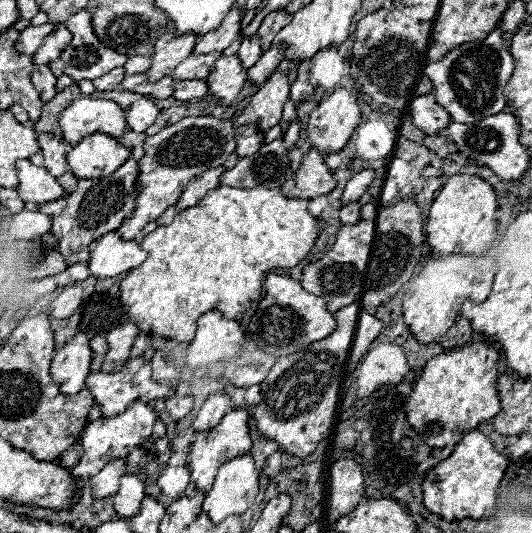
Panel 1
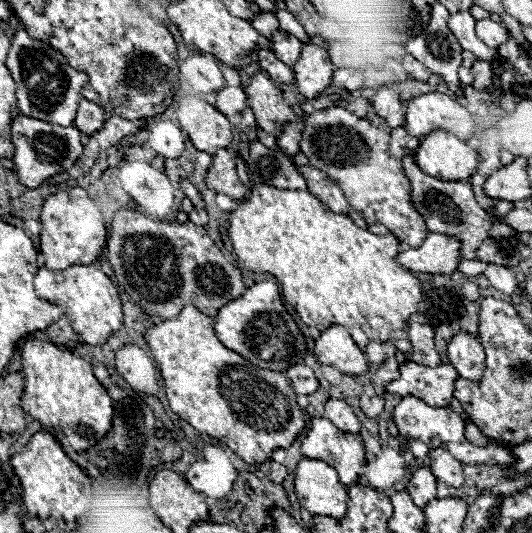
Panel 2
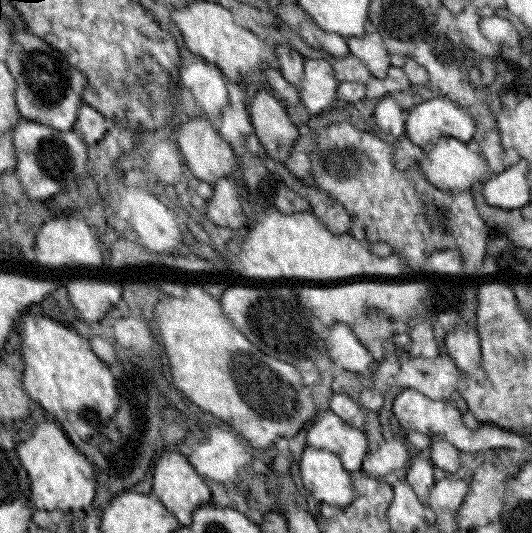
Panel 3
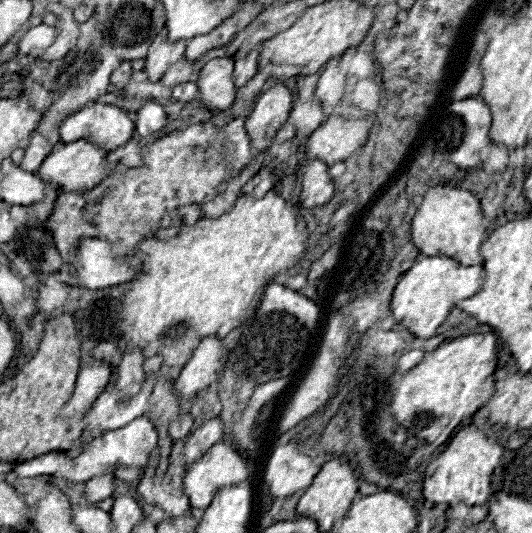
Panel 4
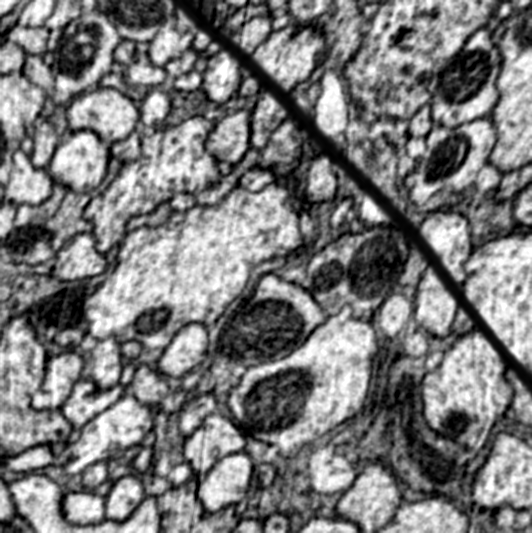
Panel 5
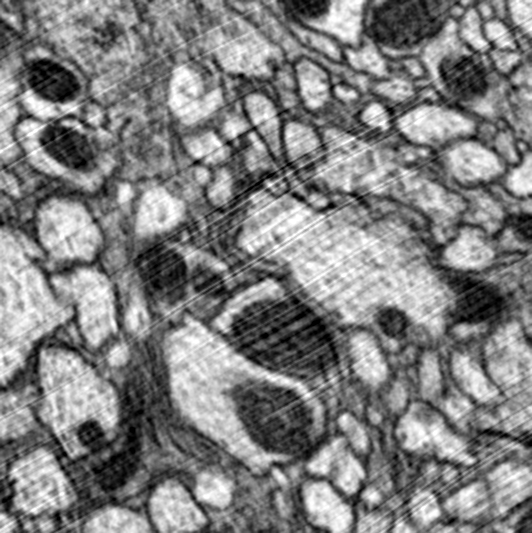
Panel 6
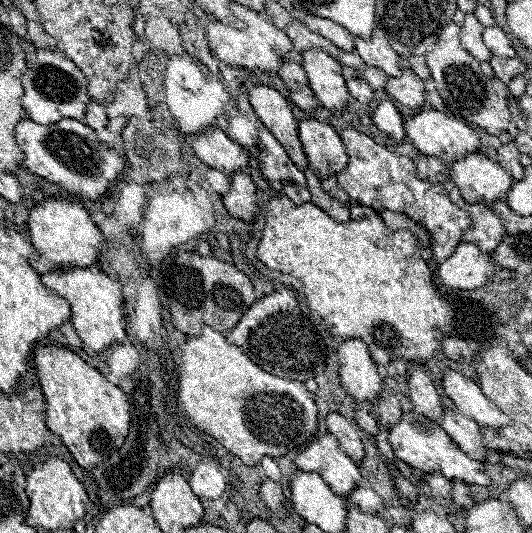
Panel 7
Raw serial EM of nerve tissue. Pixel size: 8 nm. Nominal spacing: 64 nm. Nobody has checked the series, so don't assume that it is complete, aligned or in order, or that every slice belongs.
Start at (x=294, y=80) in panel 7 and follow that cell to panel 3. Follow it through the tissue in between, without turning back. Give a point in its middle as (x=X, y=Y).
(x=291, y=64)

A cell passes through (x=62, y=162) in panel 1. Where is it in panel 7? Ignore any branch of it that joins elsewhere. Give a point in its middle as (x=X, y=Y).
(x=509, y=157)

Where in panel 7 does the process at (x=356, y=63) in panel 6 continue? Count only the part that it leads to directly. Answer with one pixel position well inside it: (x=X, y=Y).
(x=379, y=52)

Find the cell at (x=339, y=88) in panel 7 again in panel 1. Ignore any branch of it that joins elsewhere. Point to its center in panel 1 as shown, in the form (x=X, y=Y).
(x=226, y=80)

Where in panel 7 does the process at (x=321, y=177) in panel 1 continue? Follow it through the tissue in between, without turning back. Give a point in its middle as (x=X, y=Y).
(x=242, y=203)

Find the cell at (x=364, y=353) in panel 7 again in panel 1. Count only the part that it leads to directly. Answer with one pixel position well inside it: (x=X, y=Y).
(x=217, y=339)

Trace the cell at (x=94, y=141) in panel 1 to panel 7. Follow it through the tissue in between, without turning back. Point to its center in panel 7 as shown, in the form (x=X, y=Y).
(x=481, y=181)

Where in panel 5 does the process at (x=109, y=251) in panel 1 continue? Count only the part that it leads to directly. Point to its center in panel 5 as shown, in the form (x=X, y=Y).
(x=76, y=260)

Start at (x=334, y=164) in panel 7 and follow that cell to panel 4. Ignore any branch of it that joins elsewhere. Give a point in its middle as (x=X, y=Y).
(x=238, y=145)

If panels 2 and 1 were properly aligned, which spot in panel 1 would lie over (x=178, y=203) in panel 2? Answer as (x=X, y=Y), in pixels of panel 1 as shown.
(x=369, y=205)

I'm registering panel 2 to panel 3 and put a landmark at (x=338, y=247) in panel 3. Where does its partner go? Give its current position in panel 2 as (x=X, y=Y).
(x=334, y=224)

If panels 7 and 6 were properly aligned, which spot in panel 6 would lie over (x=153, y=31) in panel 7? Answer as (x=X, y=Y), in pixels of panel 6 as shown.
(x=160, y=36)

